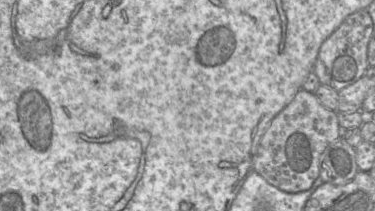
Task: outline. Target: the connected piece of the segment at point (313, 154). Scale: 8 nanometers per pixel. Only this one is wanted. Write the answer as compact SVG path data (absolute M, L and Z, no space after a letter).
M301 88L271 121L260 139L252 169L268 183L287 192L308 190L320 174L326 148L342 137L338 112L325 108L314 93Z

